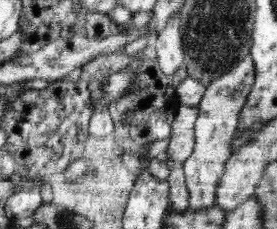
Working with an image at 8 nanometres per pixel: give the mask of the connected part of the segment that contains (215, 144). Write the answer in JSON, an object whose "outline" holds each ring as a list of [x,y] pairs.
{"outline":[[[245,56],[239,63],[212,80],[207,86],[198,106],[198,117],[194,124],[196,143],[189,158],[183,162],[186,185],[189,191],[188,210],[207,210],[217,205],[217,186],[224,175],[227,160],[231,158],[233,134],[239,111],[251,90],[254,81],[254,63],[251,56]]]}

